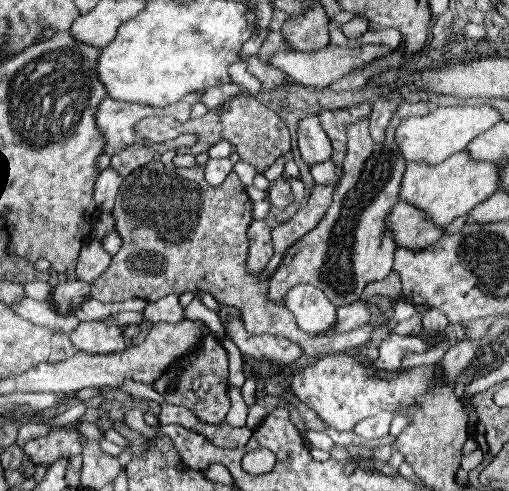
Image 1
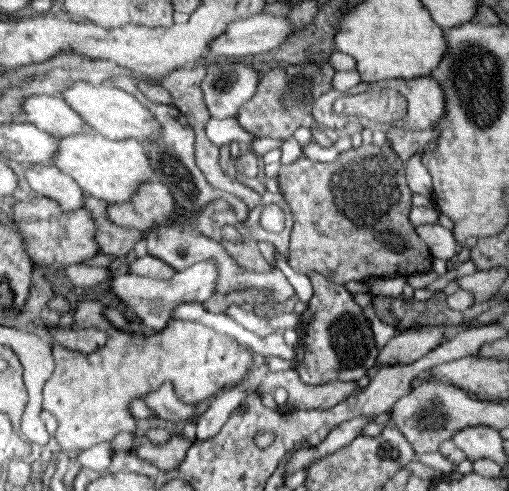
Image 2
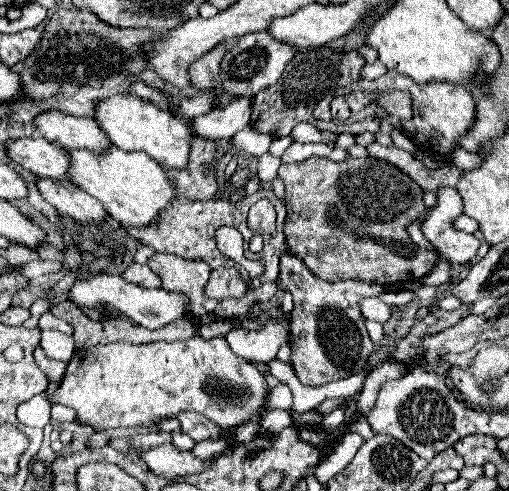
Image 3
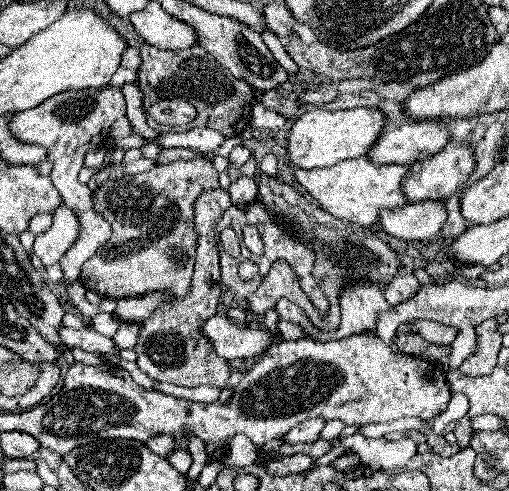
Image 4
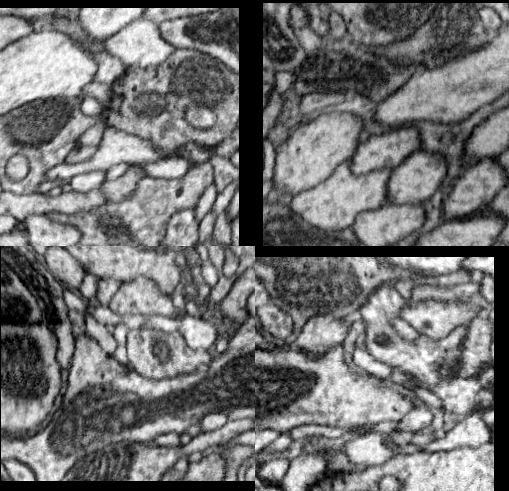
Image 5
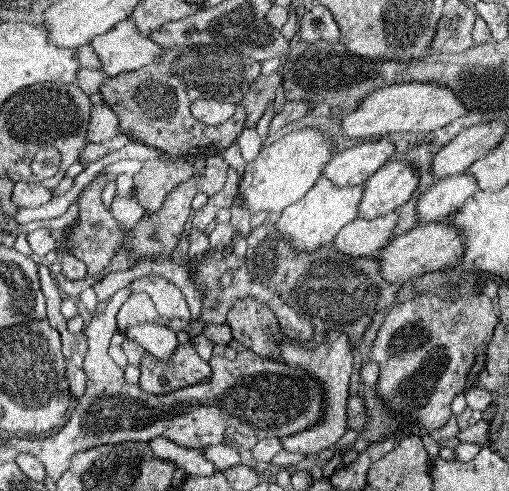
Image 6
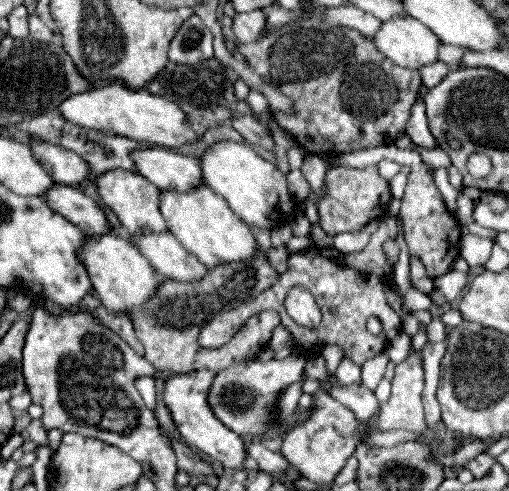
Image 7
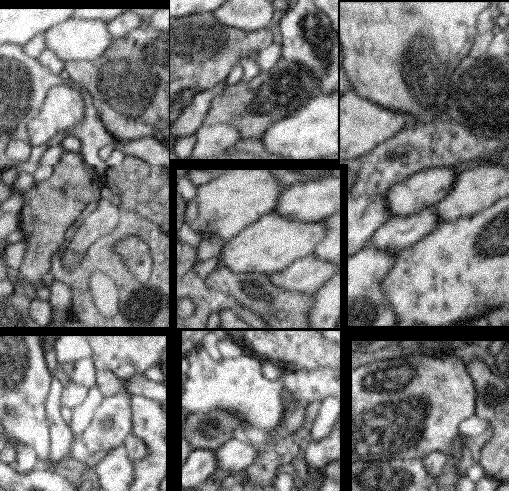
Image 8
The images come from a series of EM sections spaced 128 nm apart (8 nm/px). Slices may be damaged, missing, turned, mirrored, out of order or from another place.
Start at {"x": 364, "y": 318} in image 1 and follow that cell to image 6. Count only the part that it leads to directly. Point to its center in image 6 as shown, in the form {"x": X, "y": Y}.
{"x": 432, "y": 351}

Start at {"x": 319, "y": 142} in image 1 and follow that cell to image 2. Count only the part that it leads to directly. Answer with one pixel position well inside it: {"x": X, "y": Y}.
{"x": 226, "y": 86}

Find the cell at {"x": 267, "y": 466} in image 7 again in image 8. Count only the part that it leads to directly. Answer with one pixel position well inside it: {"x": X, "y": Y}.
{"x": 202, "y": 464}

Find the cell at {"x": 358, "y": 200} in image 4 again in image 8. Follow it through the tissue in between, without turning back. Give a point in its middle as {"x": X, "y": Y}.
{"x": 270, "y": 245}

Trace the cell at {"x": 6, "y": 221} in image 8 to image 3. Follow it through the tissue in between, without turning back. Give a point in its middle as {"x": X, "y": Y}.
{"x": 458, "y": 247}

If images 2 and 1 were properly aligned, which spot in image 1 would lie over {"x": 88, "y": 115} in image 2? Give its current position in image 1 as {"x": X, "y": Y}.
{"x": 442, "y": 150}

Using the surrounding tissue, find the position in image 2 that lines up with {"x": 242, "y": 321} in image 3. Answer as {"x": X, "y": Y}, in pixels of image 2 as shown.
{"x": 252, "y": 315}

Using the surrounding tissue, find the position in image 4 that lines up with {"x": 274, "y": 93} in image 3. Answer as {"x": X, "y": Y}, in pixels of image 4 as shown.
{"x": 239, "y": 99}

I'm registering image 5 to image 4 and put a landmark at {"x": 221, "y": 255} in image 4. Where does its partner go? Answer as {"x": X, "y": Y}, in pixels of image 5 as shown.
{"x": 210, "y": 250}

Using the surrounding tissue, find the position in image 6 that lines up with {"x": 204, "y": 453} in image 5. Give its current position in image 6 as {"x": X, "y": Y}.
{"x": 217, "y": 465}

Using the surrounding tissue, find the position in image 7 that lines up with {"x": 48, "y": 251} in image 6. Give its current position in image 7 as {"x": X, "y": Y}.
{"x": 460, "y": 260}

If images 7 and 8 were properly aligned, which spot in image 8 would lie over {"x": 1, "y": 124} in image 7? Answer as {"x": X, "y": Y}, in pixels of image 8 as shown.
{"x": 508, "y": 145}

